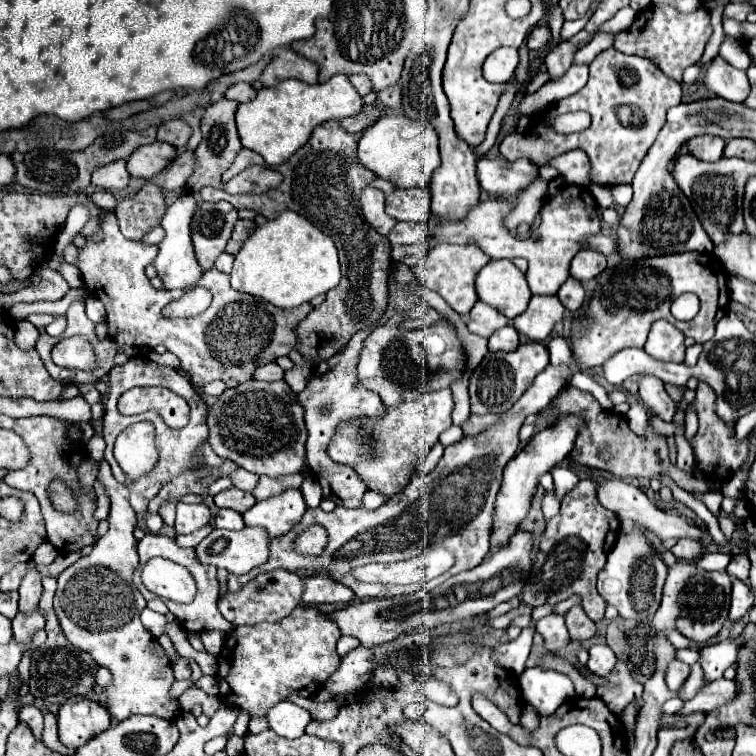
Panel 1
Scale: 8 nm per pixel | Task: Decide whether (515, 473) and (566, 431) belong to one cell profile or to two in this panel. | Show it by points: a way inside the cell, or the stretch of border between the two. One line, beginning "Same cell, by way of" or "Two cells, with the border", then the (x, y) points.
Same cell, by way of (542, 460)

